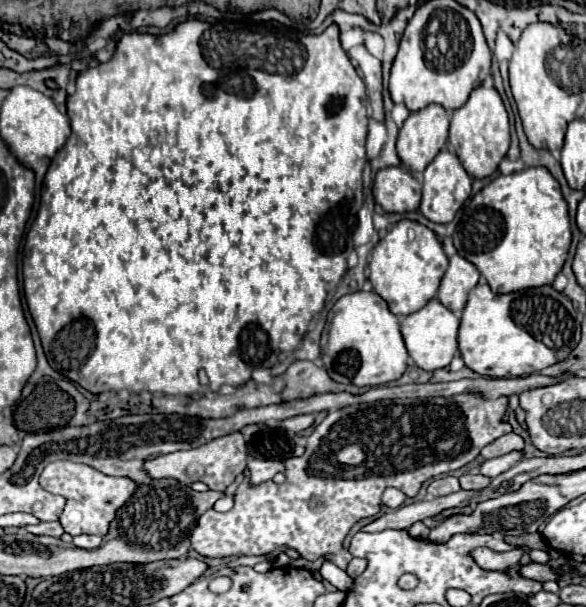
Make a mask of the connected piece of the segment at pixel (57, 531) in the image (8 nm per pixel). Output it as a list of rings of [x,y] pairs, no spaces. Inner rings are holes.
[[[41,522],[37,526],[25,526],[31,534],[37,534],[37,536],[53,536],[53,538],[61,538],[63,534],[63,528],[59,522]]]

